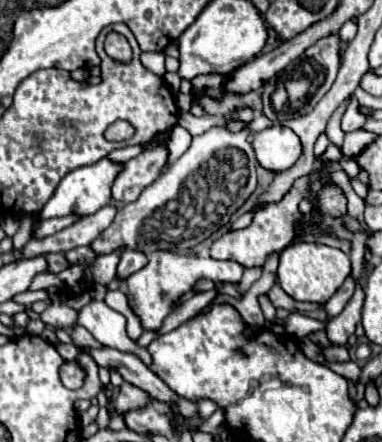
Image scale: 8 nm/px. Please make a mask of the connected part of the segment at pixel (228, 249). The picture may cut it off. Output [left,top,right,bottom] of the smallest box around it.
[210,162,334,268]

